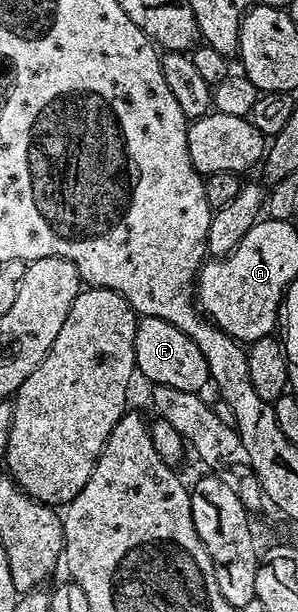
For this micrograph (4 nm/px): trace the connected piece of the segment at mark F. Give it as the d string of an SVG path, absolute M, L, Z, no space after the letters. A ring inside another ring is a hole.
M142 318L139 321L134 345L134 365L154 386L171 386L196 394L205 391L205 386L210 382L210 365L204 360L204 352L200 352L197 344L187 334L180 332L180 328L159 318Z

